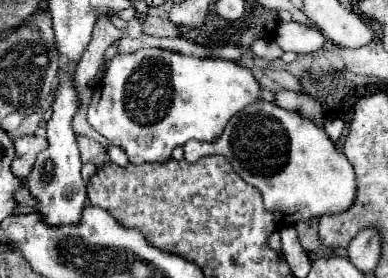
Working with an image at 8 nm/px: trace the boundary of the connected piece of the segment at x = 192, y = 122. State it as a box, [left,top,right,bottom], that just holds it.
[86,48,260,164]

